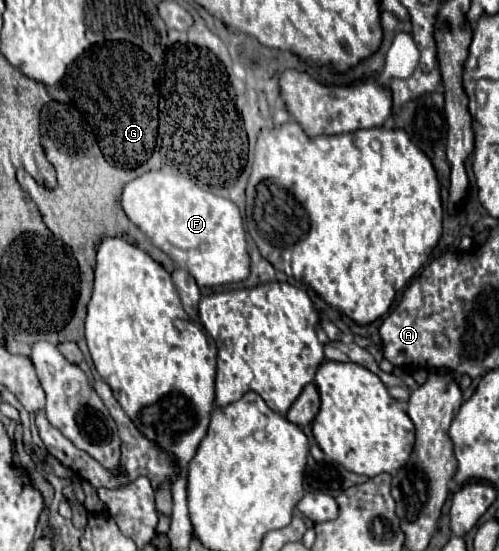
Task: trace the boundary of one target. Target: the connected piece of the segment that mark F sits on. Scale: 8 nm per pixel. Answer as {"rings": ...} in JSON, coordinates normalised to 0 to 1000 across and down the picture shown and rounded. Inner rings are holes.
{"rings":[[[297,310],[244,347],[244,379],[257,397],[325,452],[353,485],[373,488],[401,521],[489,510],[501,495],[493,423],[477,376],[441,354],[401,343],[389,328],[337,314]]]}

